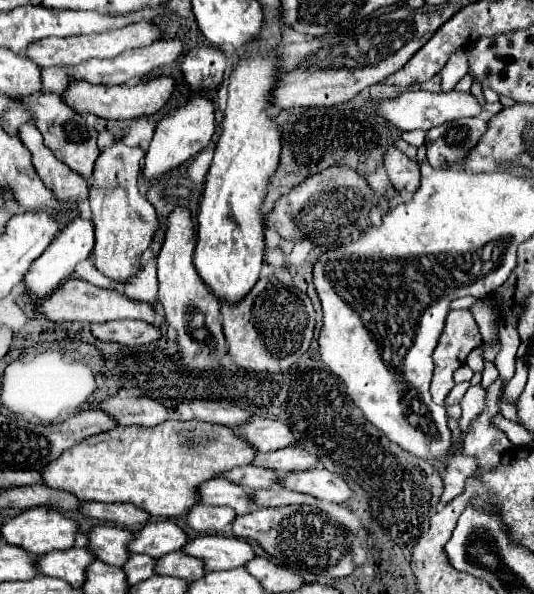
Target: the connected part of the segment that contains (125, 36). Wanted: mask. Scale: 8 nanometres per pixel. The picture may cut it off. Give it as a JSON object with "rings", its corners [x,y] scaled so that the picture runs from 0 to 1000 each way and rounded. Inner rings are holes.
{"rings":[[[264,37],[264,40],[249,40],[249,44],[223,47],[223,51],[208,51],[208,54],[193,54],[193,57],[174,57],[174,61],[81,64],[77,71],[62,71],[51,81],[47,94],[58,98],[73,114],[84,114],[84,111],[137,111],[137,108],[152,108],[152,104],[159,104],[167,98],[212,98],[212,94],[223,94],[234,84],[279,77],[294,64],[298,64],[294,44]],[[114,98],[118,98],[118,104],[114,104]]]}

